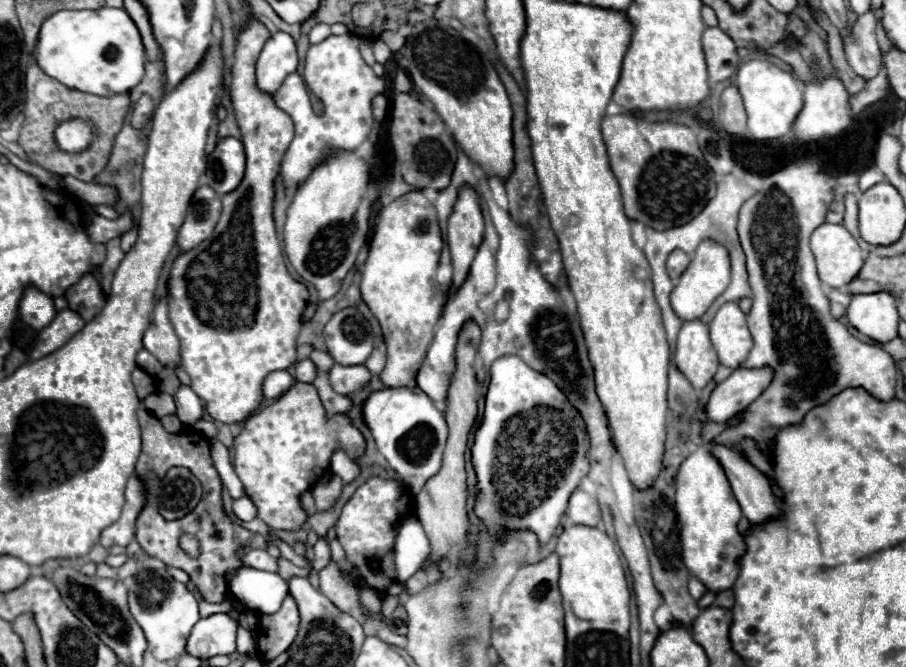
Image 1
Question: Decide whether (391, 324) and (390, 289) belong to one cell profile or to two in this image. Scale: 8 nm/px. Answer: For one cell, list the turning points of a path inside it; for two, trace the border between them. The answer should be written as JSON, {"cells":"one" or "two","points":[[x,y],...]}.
{"cells":"one","points":[[392,321]]}

